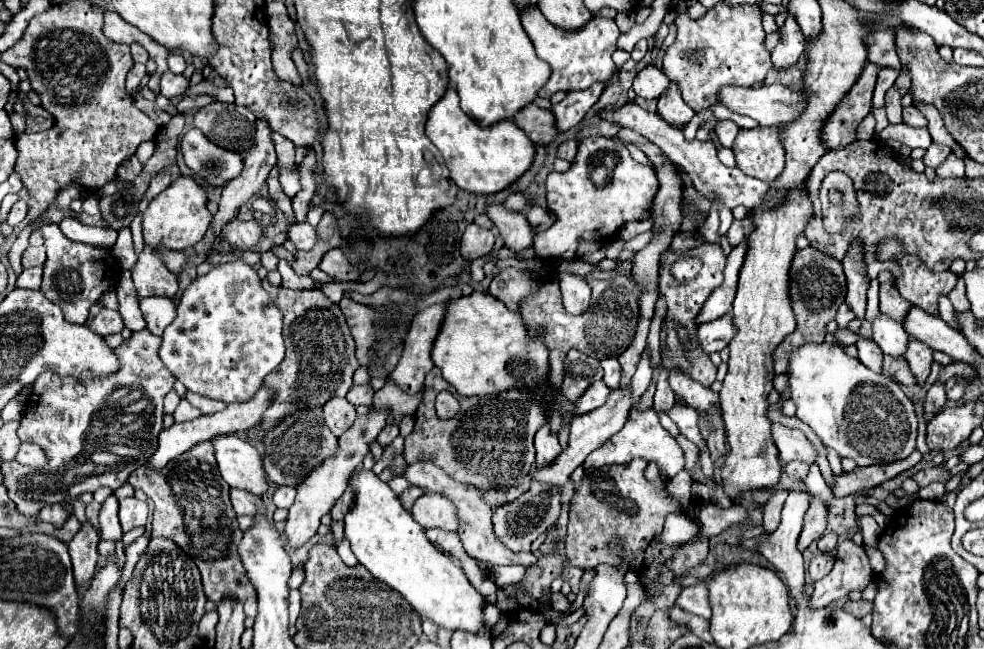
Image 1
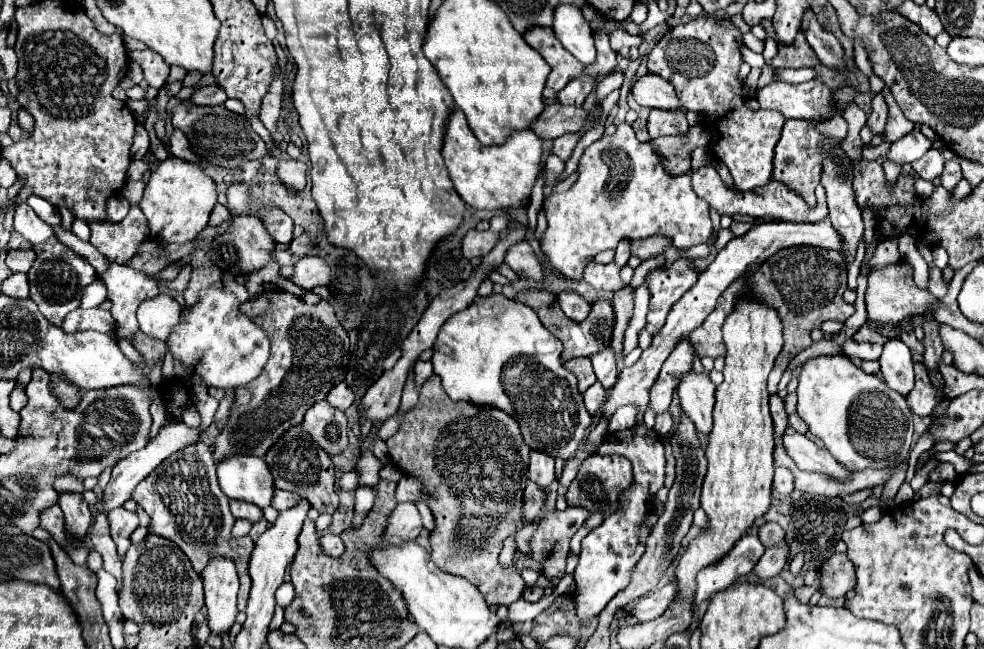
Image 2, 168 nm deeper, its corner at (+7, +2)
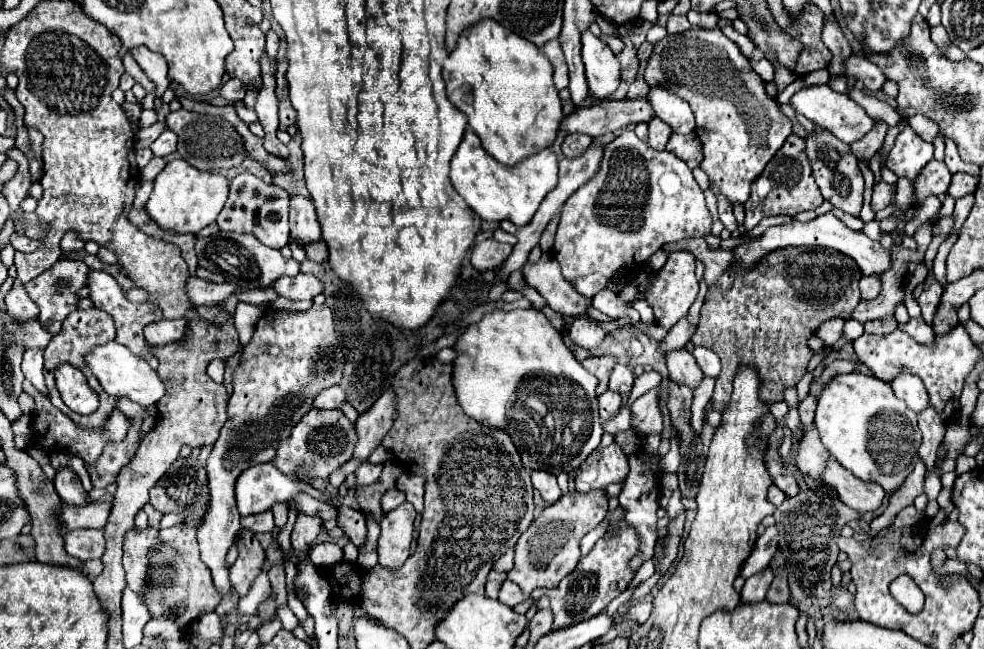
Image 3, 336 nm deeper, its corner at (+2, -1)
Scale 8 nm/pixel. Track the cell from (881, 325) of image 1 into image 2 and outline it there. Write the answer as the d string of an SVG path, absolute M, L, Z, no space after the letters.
M895 338L883 346L879 364L881 364L881 374L885 382L875 374L865 374L847 356L841 356L841 354L811 358L803 364L803 370L799 374L797 414L809 426L809 432L813 432L819 440L825 442L825 448L833 454L833 458L851 472L865 470L865 468L877 468L877 470L897 468L901 462L909 458L909 452L911 452L913 414L903 398L915 386L911 350L899 338Z

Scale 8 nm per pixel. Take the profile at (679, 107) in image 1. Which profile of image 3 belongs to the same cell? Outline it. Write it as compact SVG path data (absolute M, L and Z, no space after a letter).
M654 117L650 121L650 141L648 141L648 145L652 149L662 151L666 147L666 143L668 143L670 135L672 135L672 127L668 127L664 121L660 121L658 117Z

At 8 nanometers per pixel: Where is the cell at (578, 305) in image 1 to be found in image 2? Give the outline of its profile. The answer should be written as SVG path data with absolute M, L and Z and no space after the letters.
M561 292L557 296L557 300L559 300L559 306L565 312L565 316L571 318L571 320L575 320L575 322L583 322L585 316L591 312L591 306L579 294Z

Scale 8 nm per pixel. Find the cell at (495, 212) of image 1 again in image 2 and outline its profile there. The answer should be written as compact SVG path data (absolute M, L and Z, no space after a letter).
M517 242L515 248L511 248L505 256L505 264L511 266L511 270L515 274L521 274L525 278L531 278L535 282L545 282L545 270L539 262L539 258L535 256L533 248L529 242Z

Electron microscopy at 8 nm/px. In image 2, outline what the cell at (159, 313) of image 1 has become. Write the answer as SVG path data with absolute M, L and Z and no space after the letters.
M159 294L153 300L145 300L139 310L137 310L137 320L139 320L139 328L157 340L167 340L167 336L171 334L171 328L179 322L179 312L181 306L175 298L167 296L167 294Z

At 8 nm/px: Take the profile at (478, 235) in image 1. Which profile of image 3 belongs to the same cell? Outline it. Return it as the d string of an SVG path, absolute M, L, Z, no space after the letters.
M482 239L472 247L472 265L478 271L492 269L496 271L500 263L510 255L512 245L508 243L498 243L496 239Z

